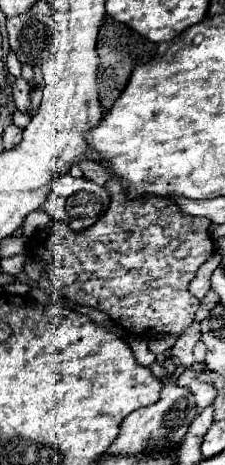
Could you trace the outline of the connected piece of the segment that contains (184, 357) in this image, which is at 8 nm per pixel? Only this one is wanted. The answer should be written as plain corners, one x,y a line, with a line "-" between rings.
194,322
184,334
178,336
176,344
172,346
172,354
180,358
184,368
192,368
194,366
194,346
200,340
200,324

